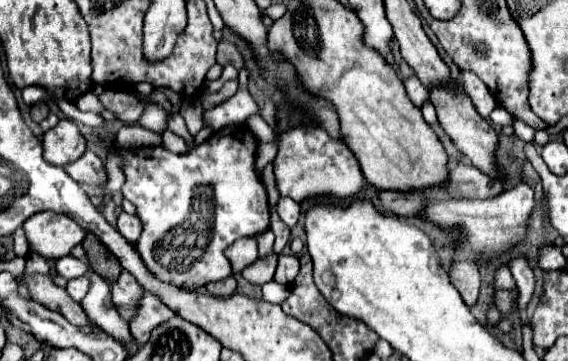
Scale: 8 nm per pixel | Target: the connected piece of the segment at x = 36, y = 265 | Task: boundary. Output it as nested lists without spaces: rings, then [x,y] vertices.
[[[29,253],[29,255],[27,255],[27,269],[25,269],[25,277],[31,275],[31,273],[45,273],[45,275],[49,275],[47,259],[43,259],[41,255]]]

